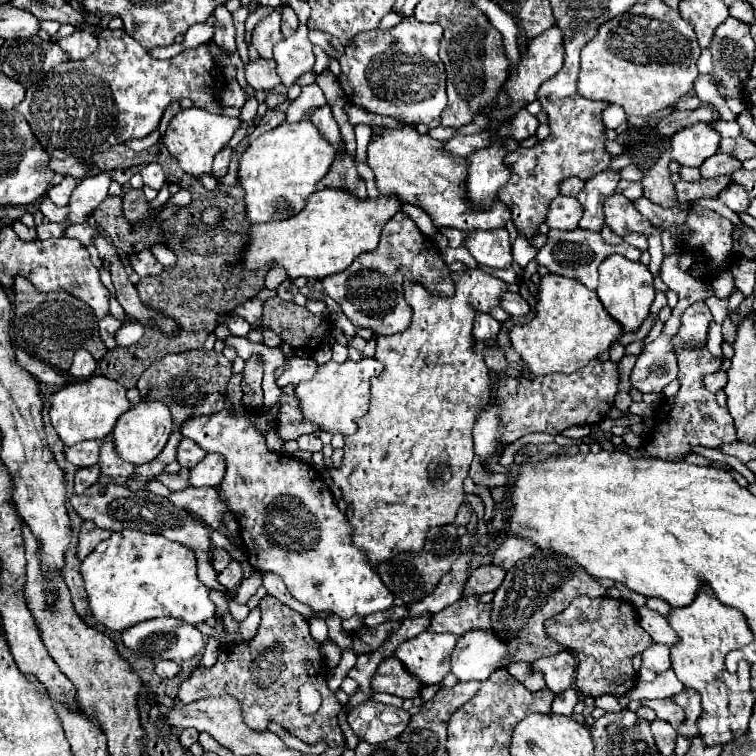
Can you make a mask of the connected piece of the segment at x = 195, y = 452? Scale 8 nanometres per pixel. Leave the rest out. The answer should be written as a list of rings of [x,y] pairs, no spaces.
[[[183,438],[179,448],[177,448],[177,462],[183,466],[183,468],[193,468],[201,458],[205,456],[205,452],[189,438]]]

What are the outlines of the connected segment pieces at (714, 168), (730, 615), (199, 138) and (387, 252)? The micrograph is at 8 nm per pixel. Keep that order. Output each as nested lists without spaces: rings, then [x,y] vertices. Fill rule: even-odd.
[[[723,152],[713,154],[711,158],[705,160],[705,164],[699,166],[703,178],[715,178],[721,174],[731,174],[737,168],[741,168],[741,162],[729,154],[723,154]]]
[[[701,586],[693,604],[671,608],[667,622],[679,636],[679,642],[671,646],[671,668],[683,680],[685,688],[697,690],[701,694],[703,714],[699,718],[699,736],[707,746],[727,744],[741,738],[747,732],[747,722],[755,702],[749,686],[749,662],[741,660],[739,670],[729,674],[725,668],[725,656],[731,650],[741,650],[753,640],[745,616],[741,616],[737,608],[721,604],[709,586]]]
[[[203,108],[179,110],[171,118],[169,128],[167,128],[165,136],[161,138],[161,144],[165,144],[169,154],[179,160],[179,166],[185,172],[189,172],[191,176],[199,178],[201,174],[211,174],[213,156],[229,144],[231,136],[239,128],[239,124],[241,122],[237,118],[227,118],[227,116],[221,116],[221,114],[213,114],[213,112],[207,112]]]
[[[397,212],[383,226],[377,250],[367,252],[365,256],[357,256],[357,260],[353,260],[345,272],[327,276],[323,280],[323,288],[335,302],[339,302],[341,310],[355,326],[371,328],[375,334],[401,332],[409,328],[411,320],[409,304],[405,304],[401,290],[405,278],[427,284],[431,290],[443,292],[443,296],[455,293],[455,286],[447,274],[447,266],[441,262],[439,250],[434,244],[430,237],[419,232],[407,214]]]

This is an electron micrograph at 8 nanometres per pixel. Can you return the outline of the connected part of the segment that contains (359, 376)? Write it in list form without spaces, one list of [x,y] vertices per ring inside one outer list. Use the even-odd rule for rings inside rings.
[[[363,358],[359,362],[347,360],[343,364],[331,360],[327,364],[321,364],[309,382],[301,382],[295,388],[303,418],[315,424],[319,430],[327,430],[329,434],[353,434],[357,430],[357,420],[367,410],[369,380],[373,378],[373,374],[379,376],[381,370],[381,362],[377,362],[375,358]]]

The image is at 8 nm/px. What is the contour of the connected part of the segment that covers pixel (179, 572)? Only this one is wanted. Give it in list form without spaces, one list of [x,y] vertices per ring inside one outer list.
[[[135,528],[113,532],[81,562],[81,576],[93,618],[113,632],[159,616],[177,618],[187,624],[215,616],[209,588],[197,580],[195,552],[155,532]]]

